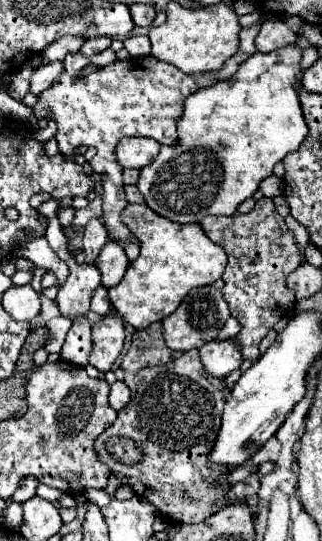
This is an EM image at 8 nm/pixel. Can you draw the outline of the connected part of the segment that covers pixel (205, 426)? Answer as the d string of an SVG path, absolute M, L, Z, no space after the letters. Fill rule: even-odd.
M161 323L133 333L133 343L121 361L121 369L131 389L131 401L119 411L117 421L95 441L99 459L119 479L119 485L129 485L135 495L155 505L165 521L173 519L185 525L201 523L223 505L235 503L247 503L255 515L259 497L229 499L231 485L219 483L219 475L229 473L233 467L217 465L209 459L209 449L213 449L221 429L223 405L231 391L225 377L213 377L205 371L199 349L171 351L165 345ZM115 435L141 441L141 445L145 445L145 461L135 467L113 461L113 457L105 453L105 441Z

